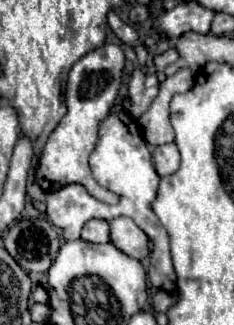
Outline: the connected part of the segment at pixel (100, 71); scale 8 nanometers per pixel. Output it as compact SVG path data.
M104 44L102 48L86 54L82 60L78 60L68 76L66 84L66 108L68 112L60 120L60 124L52 130L48 136L42 152L40 152L40 162L36 168L36 184L44 192L54 192L60 186L68 184L82 184L90 196L104 204L116 204L118 196L104 190L102 186L96 184L92 178L90 166L88 166L88 156L96 144L98 138L98 126L100 122L110 114L110 108L114 106L116 98L122 92L122 72L124 72L124 52L116 44Z

